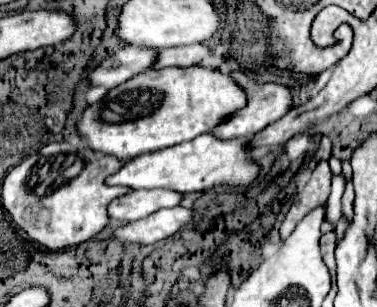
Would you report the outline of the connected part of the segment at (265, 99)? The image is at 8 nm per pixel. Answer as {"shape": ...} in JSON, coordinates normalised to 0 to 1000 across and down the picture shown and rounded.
{"shape":[[[623,228],[613,241],[618,241],[618,254],[629,254],[634,274],[645,274],[660,332],[655,332],[655,345],[645,358],[629,358],[592,404],[581,404],[576,417],[565,417],[560,436],[581,443],[581,450],[660,450],[660,443],[676,443],[682,430],[692,430],[698,417],[708,417],[714,404],[735,397],[745,378],[756,378],[782,345],[777,293],[772,287],[745,280],[745,274],[687,274],[660,241],[650,241],[639,228]]]}

